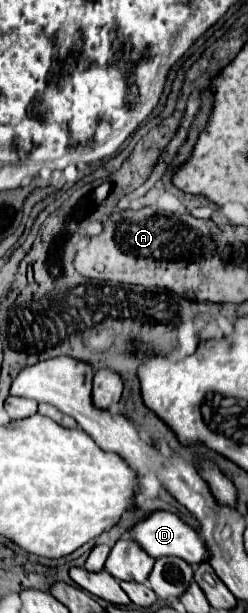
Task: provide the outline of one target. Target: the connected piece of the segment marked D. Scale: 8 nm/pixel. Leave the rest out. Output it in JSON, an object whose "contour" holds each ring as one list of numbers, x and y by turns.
{"contour":[[153,512,149,518,139,522,127,536,133,538,135,542,139,542,141,548,145,548,147,554,153,556,153,558,179,556,179,558,187,560,187,564,191,564,191,566,209,562,209,548,203,542,201,534,197,530,193,530,187,522,183,522,179,516,171,514,171,512]]}

